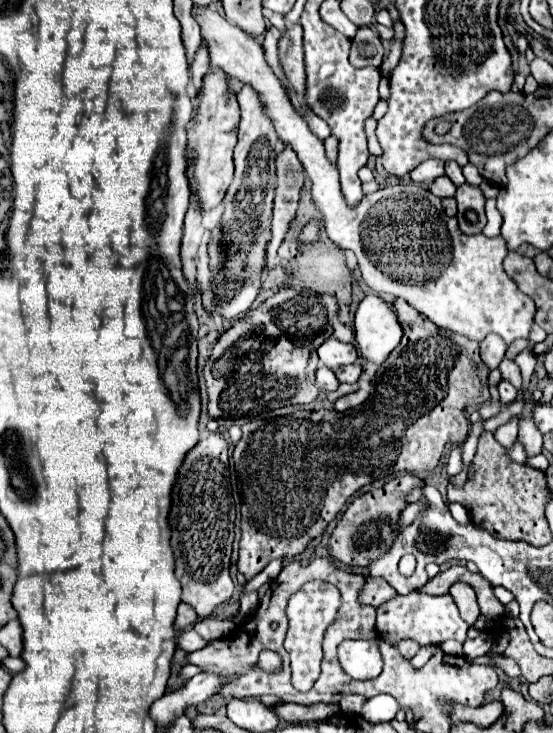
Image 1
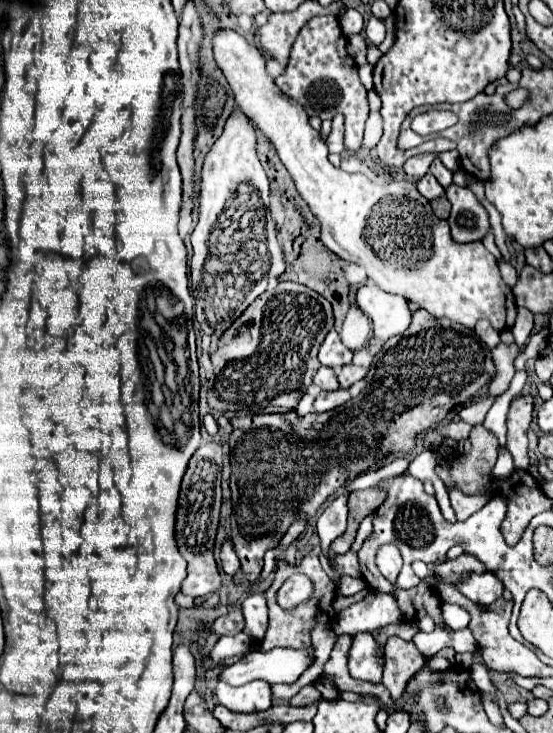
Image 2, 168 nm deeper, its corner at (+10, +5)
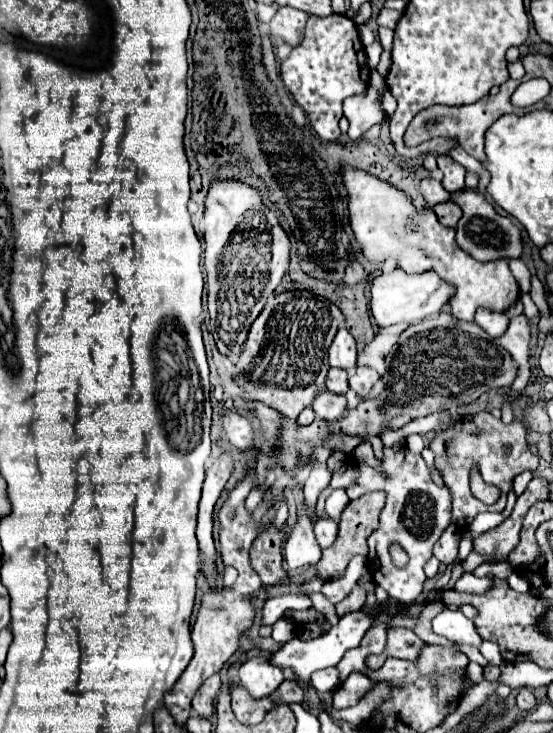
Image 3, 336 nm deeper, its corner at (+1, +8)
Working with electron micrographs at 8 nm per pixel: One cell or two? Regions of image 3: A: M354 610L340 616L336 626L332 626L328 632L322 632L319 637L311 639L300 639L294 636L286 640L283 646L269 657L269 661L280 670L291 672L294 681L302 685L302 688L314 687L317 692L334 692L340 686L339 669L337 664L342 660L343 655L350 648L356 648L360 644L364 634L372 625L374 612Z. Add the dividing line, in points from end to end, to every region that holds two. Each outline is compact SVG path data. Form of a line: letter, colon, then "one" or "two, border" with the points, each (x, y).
A: two, border (335, 667), (329, 666), (317, 670), (310, 677), (312, 686)

